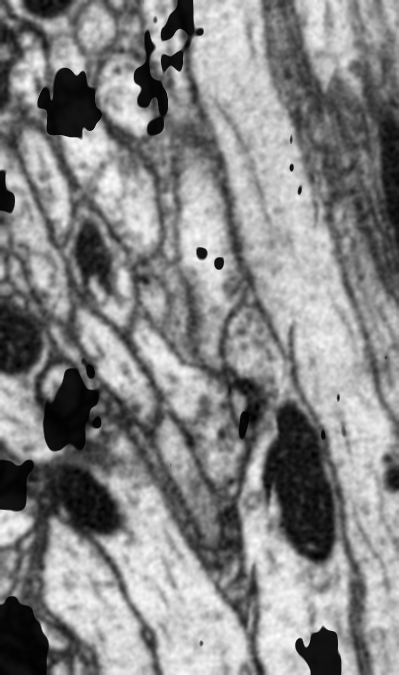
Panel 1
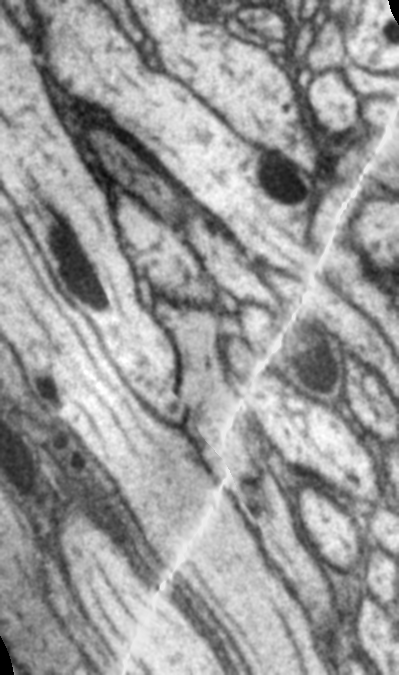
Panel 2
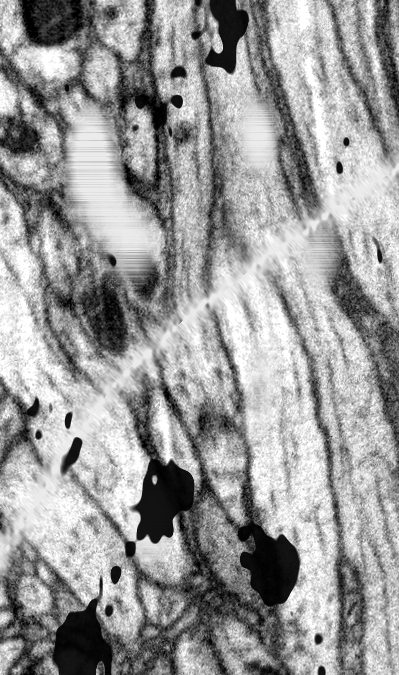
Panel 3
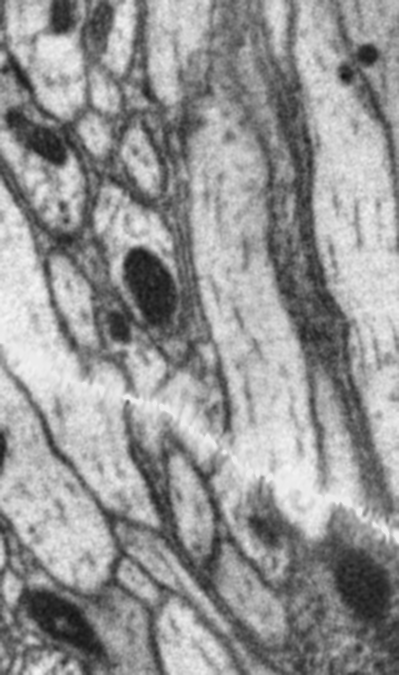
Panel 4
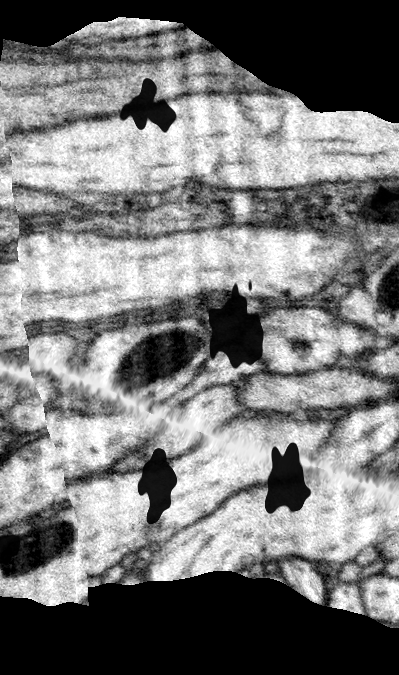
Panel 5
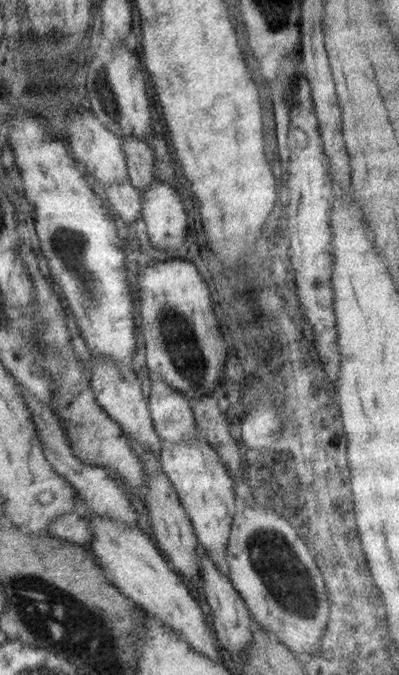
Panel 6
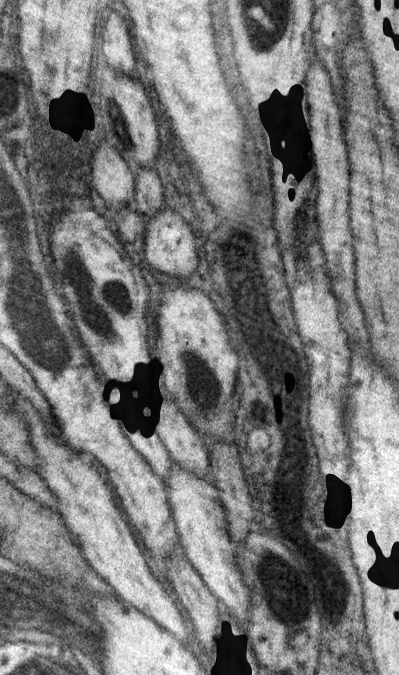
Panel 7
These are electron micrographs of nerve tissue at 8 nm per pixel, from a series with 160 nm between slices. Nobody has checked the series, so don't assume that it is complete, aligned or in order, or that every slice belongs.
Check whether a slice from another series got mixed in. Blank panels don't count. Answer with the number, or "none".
none

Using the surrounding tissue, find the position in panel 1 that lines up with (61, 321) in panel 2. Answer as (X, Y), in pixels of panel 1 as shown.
(330, 401)

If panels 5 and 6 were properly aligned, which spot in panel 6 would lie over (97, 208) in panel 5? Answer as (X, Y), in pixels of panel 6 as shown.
(299, 225)

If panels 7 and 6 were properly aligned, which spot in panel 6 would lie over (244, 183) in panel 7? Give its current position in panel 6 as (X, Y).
(247, 166)

